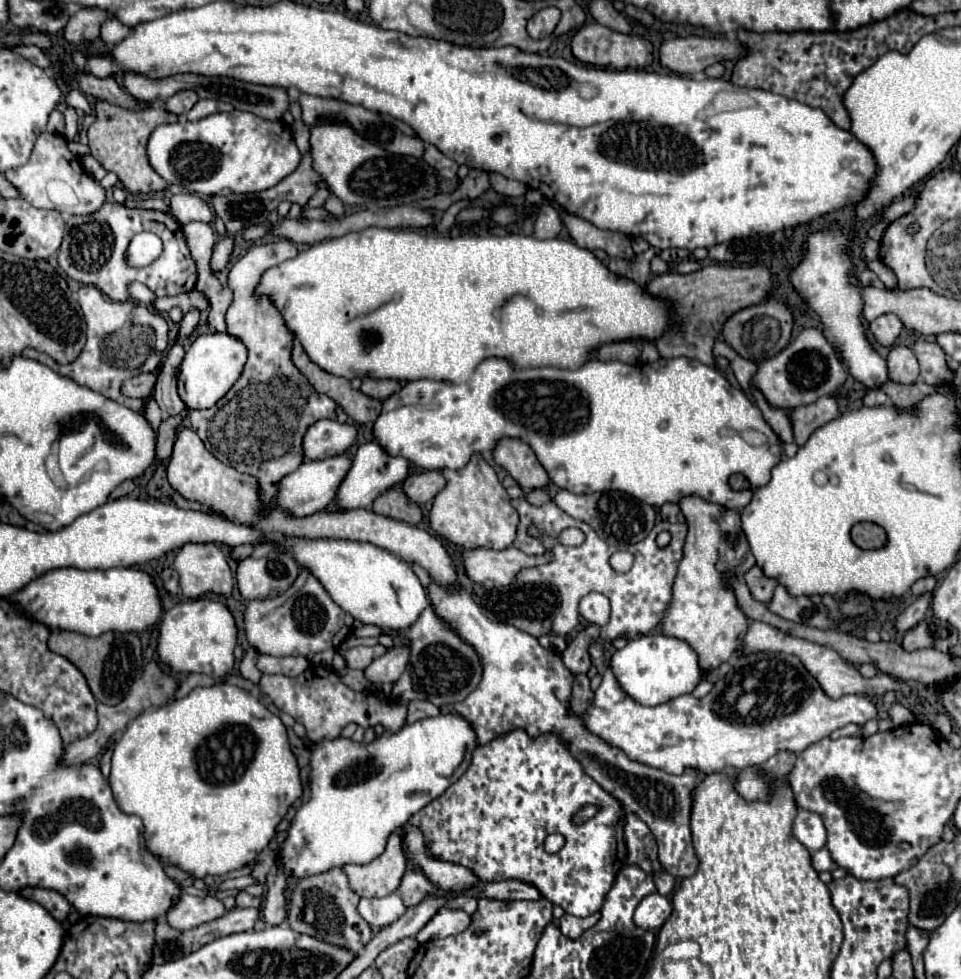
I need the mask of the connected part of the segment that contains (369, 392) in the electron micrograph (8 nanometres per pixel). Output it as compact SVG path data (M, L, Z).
M366 378L362 382L362 388L360 388L366 396L378 400L378 402L384 402L386 398L390 398L394 392L400 390L400 384L396 380L372 380L372 378Z

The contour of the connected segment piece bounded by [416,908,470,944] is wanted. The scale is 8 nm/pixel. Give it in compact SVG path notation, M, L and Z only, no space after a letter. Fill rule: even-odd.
M442 908L416 936L416 940L420 944L426 944L430 940L436 938L446 938L450 934L460 934L462 930L466 930L466 926L470 926L470 914L466 914L464 910L450 910L450 908Z

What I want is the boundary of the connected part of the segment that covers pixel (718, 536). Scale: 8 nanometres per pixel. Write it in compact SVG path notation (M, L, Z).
M694 494L684 496L678 504L688 522L688 538L684 546L686 554L678 566L672 600L664 612L660 632L688 642L698 654L702 672L710 672L738 650L748 630L748 620L736 606L734 592L726 586L724 574L736 574L736 566L740 566L738 574L744 574L744 570L756 562L750 556L750 546L740 528L740 514L736 510L724 510L722 506L706 502Z

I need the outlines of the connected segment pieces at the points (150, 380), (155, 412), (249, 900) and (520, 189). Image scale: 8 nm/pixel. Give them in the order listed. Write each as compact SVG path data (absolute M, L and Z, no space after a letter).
M156 372L150 374L138 374L134 378L128 378L122 384L122 394L128 398L144 398L150 394L150 390L154 388L156 382Z
M150 400L148 406L146 406L146 420L150 422L150 426L152 426L154 432L156 432L158 426L160 426L160 410L158 410L158 404L156 404L154 400Z
M240 892L238 896L236 896L236 906L238 908L250 908L250 906L260 906L262 904L262 898L258 898L258 896L250 896L248 892Z
M490 174L490 182L492 182L492 188L502 194L502 196L510 196L510 198L518 198L522 196L528 186L524 182L518 182L518 180L510 180L502 174Z

